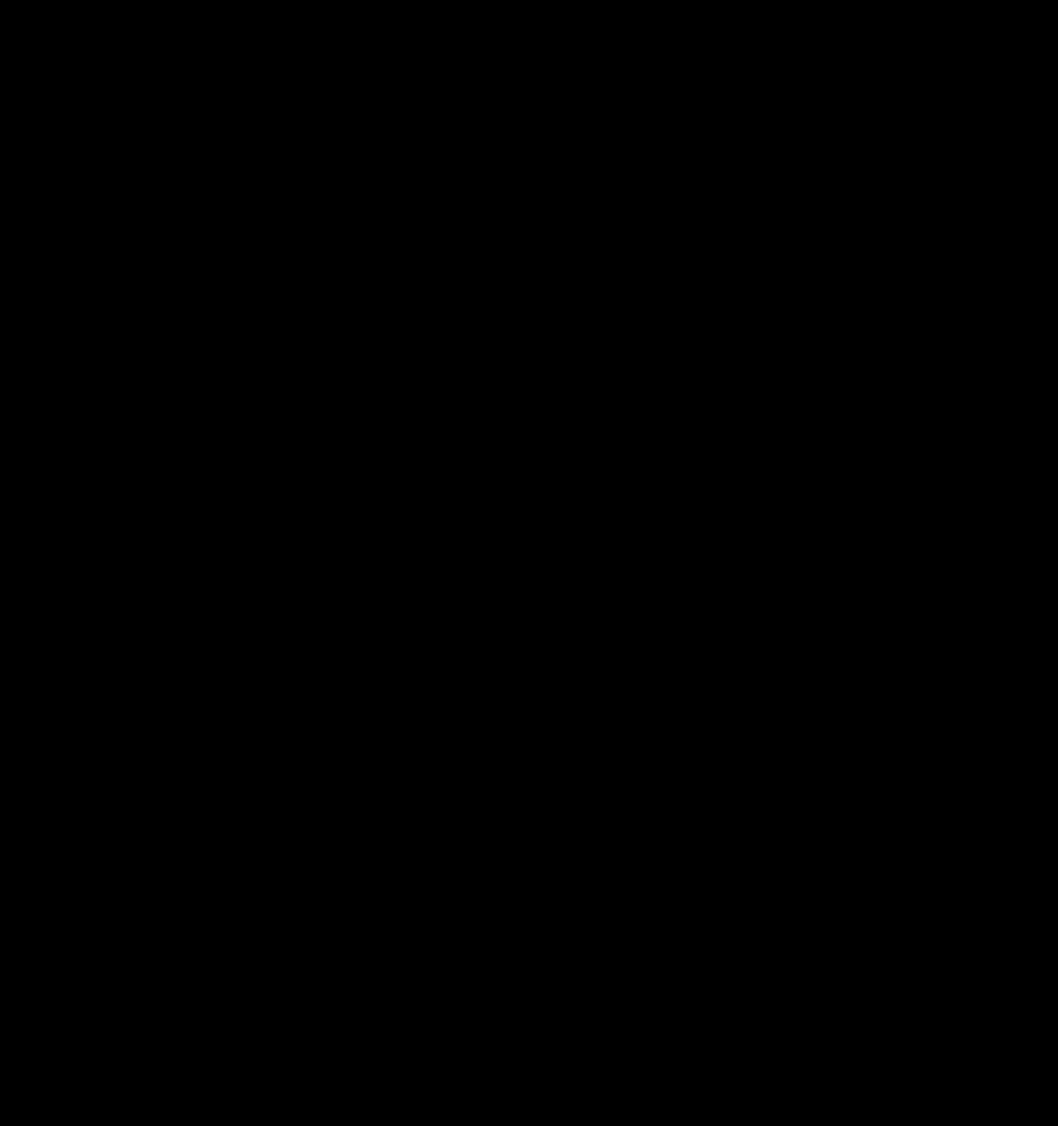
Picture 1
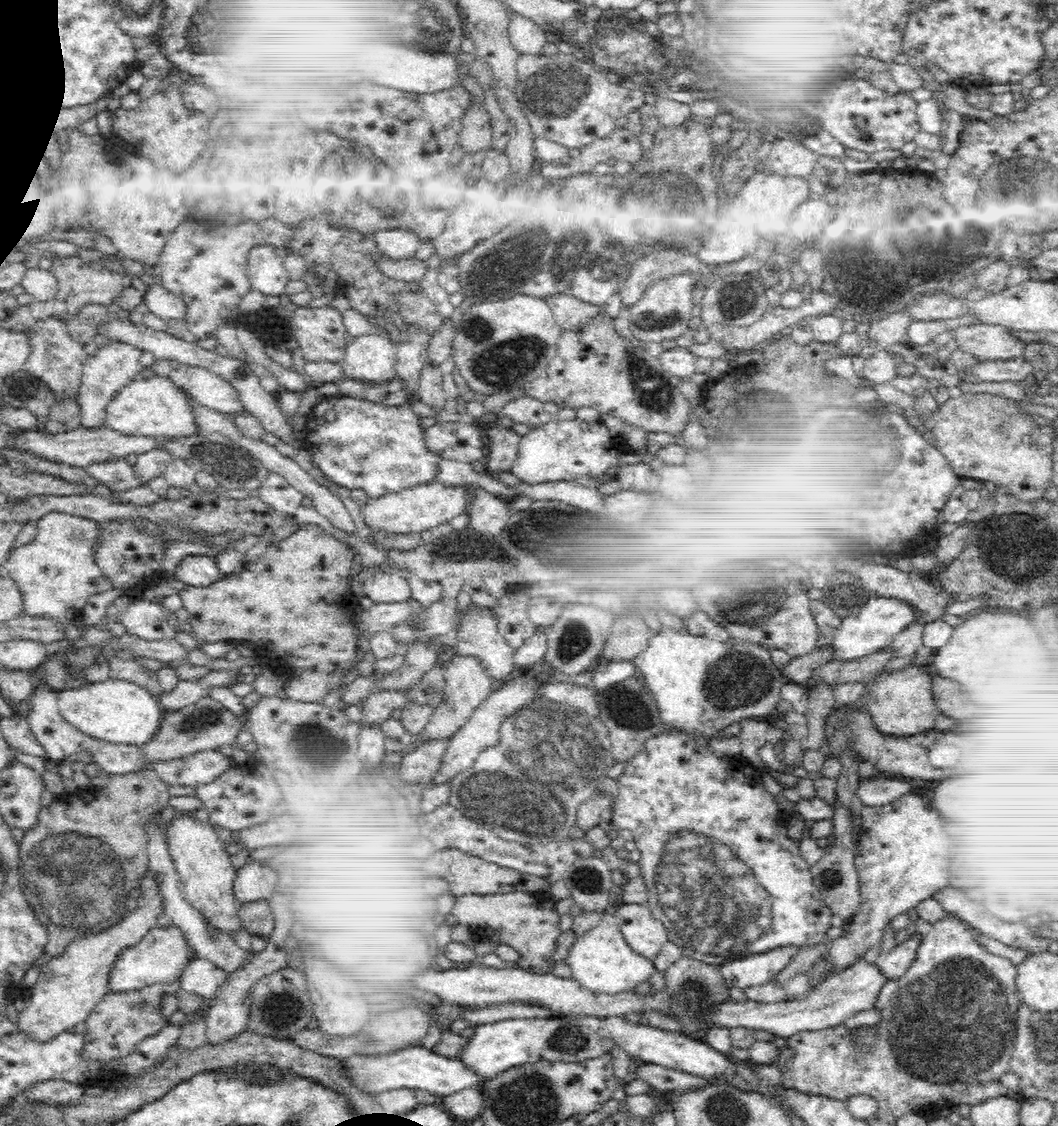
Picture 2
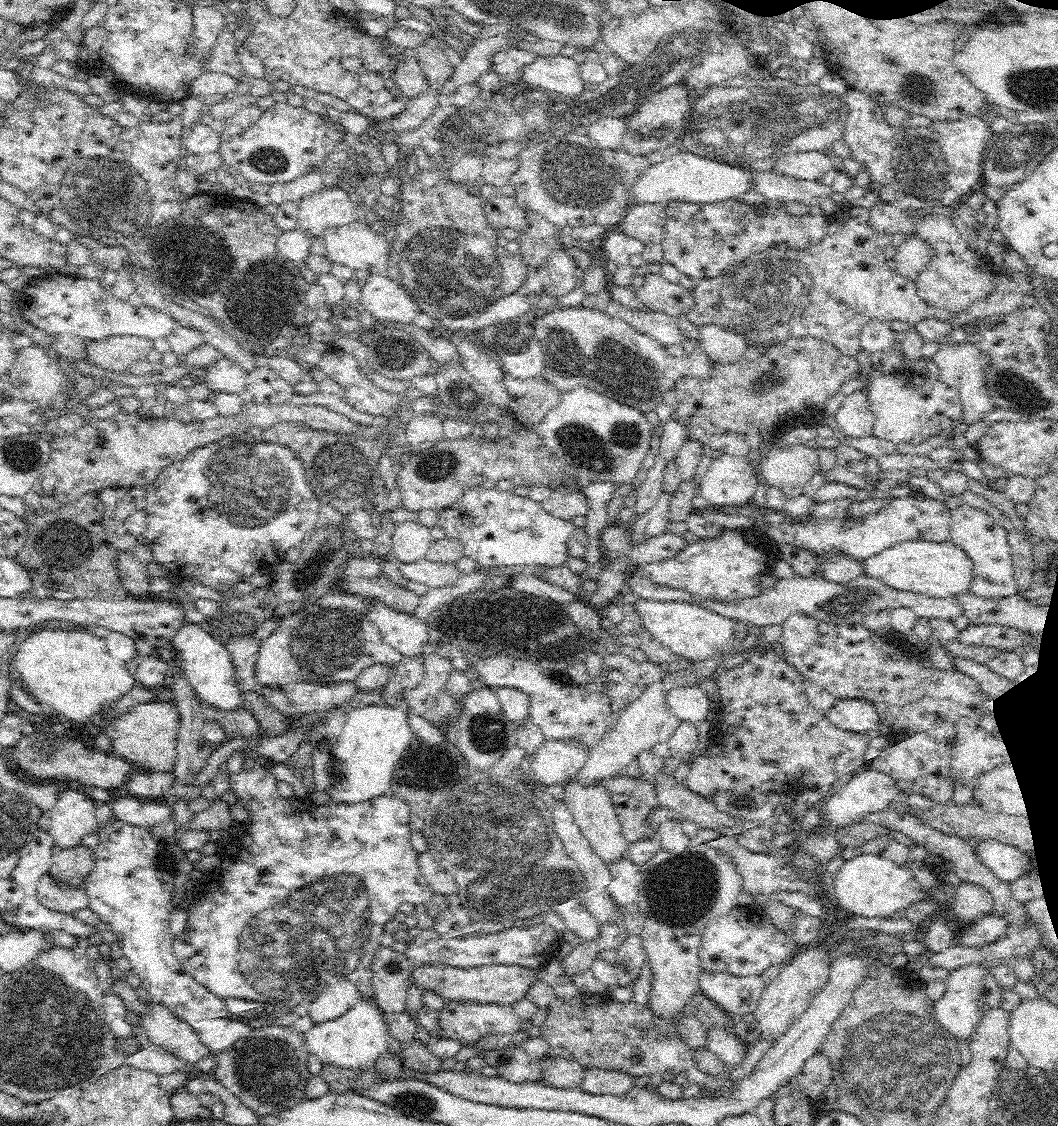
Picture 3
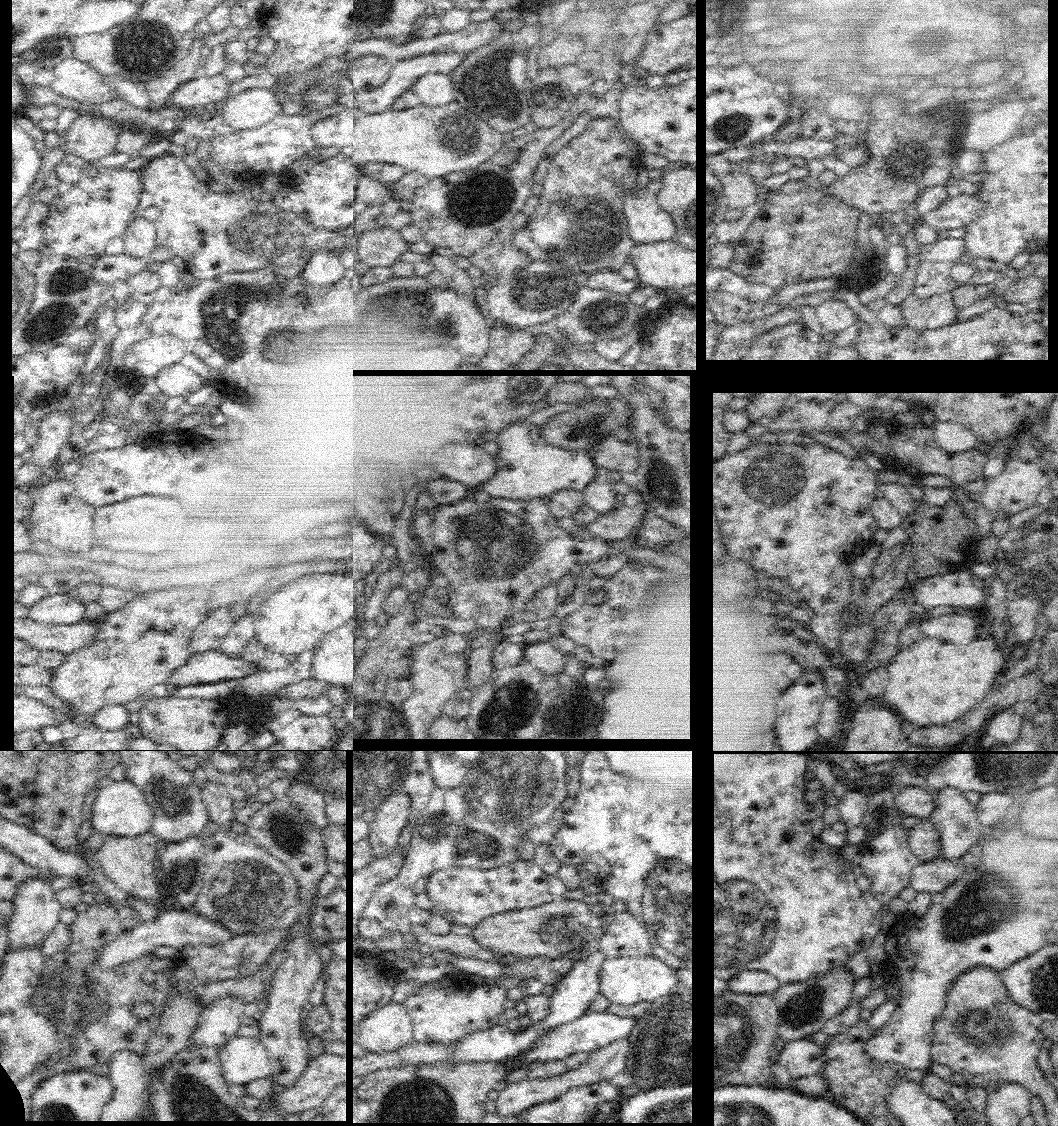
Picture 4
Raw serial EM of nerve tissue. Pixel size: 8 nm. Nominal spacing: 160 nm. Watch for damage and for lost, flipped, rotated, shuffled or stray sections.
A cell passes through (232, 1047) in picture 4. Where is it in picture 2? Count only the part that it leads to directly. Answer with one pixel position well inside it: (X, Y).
(203, 977)

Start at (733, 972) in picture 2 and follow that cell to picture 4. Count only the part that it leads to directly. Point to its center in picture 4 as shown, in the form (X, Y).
(752, 980)

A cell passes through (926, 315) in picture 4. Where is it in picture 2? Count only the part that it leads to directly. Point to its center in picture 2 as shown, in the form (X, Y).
(987, 342)

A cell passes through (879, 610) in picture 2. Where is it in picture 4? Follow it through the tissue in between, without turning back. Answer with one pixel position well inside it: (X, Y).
(798, 710)

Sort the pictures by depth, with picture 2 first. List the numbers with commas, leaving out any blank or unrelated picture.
2, 3, 4

